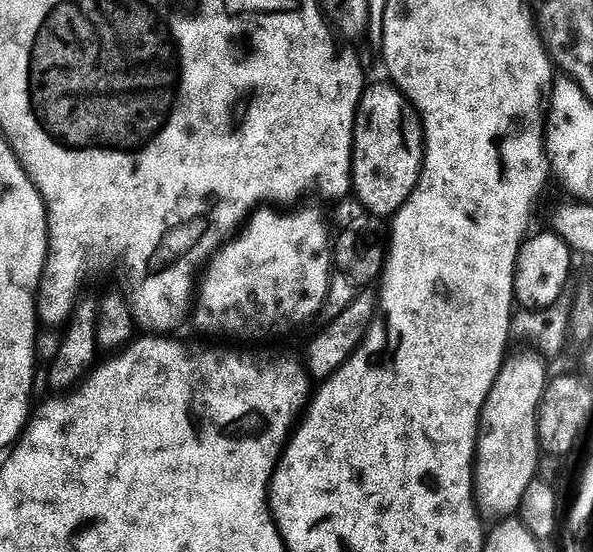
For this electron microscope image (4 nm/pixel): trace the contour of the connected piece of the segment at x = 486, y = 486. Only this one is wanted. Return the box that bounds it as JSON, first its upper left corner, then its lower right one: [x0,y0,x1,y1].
[475,354,547,521]

